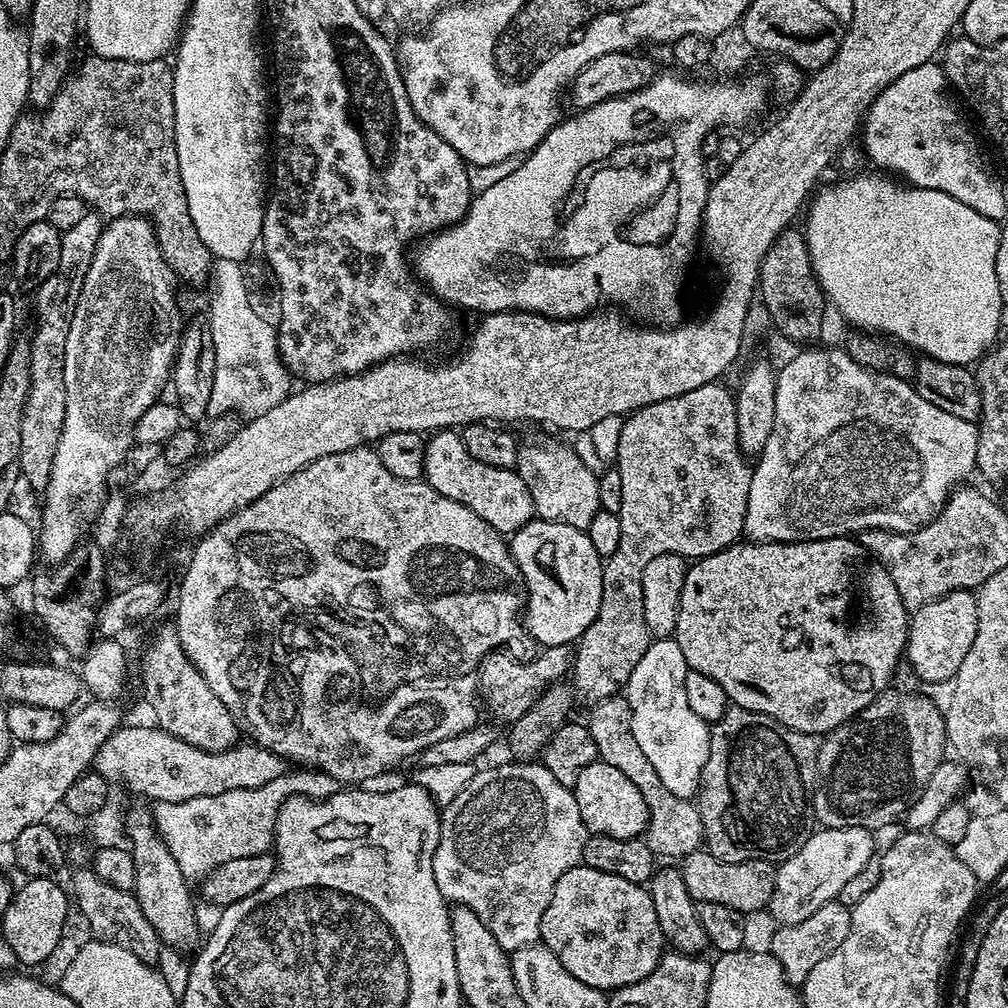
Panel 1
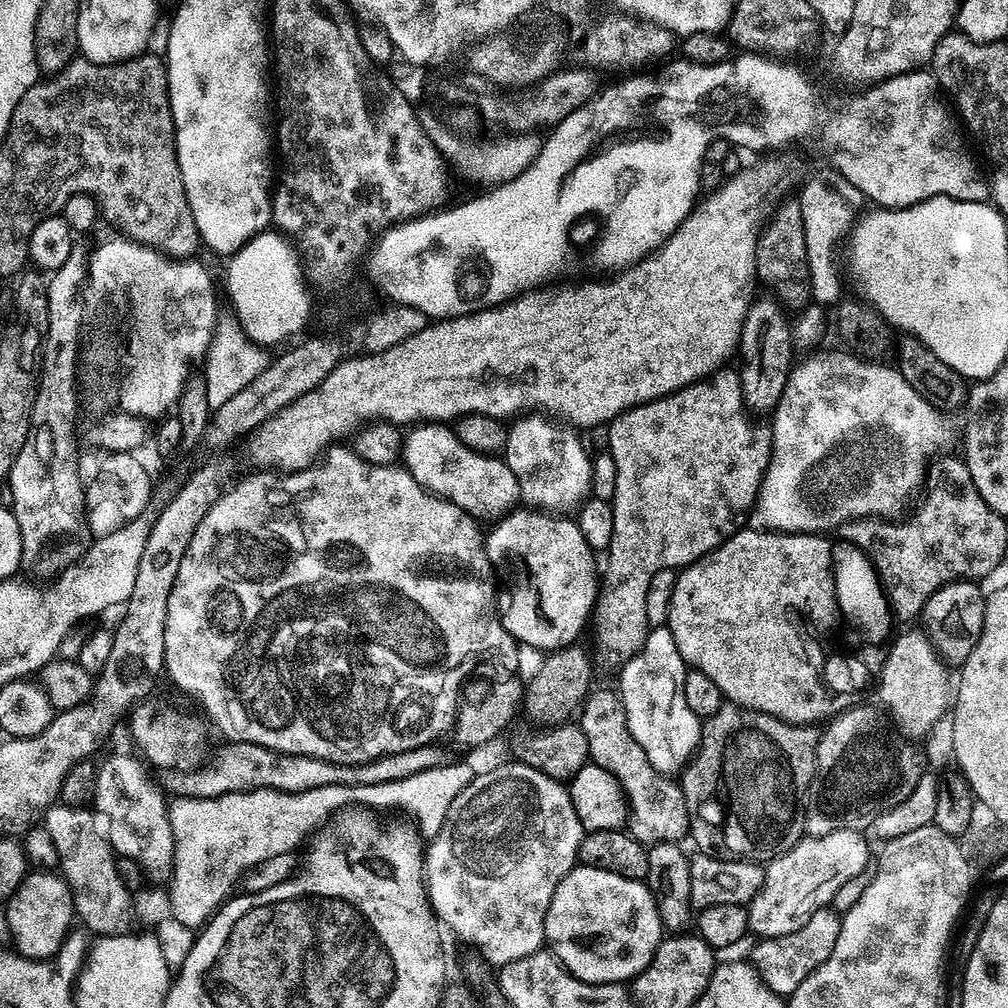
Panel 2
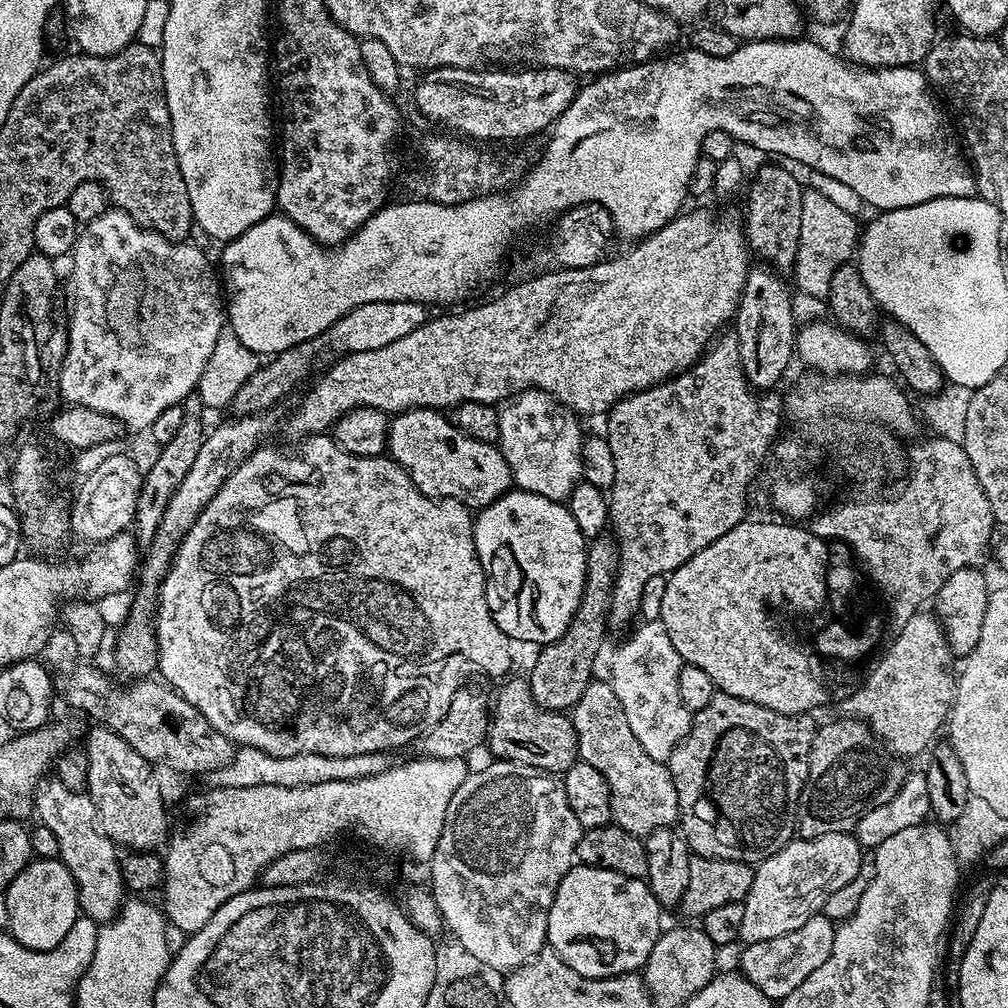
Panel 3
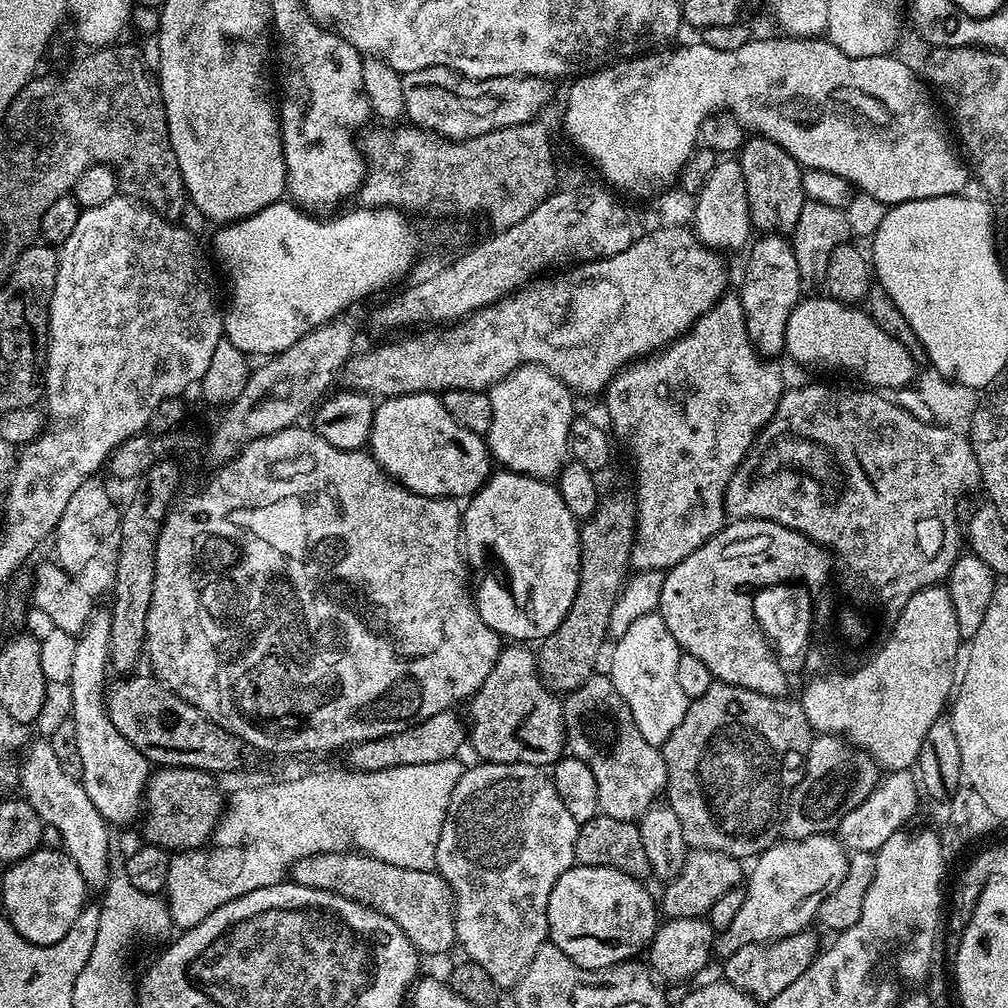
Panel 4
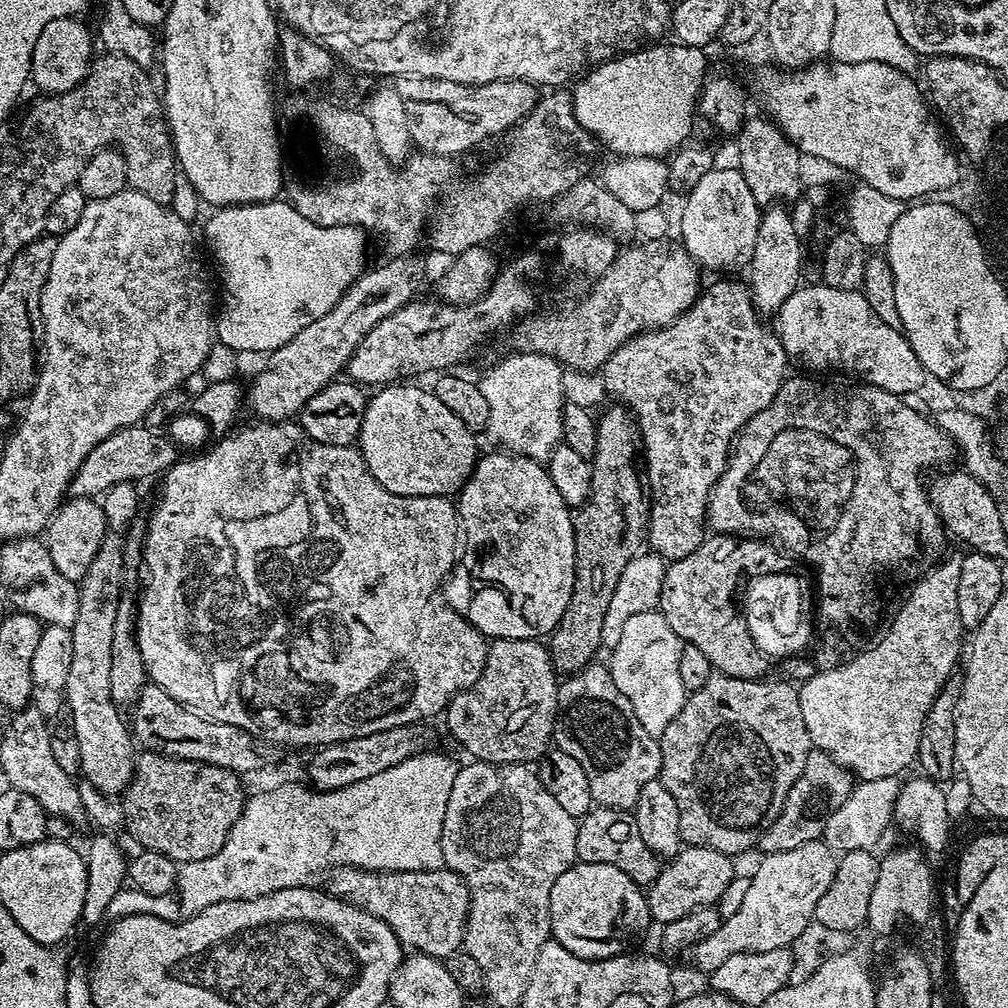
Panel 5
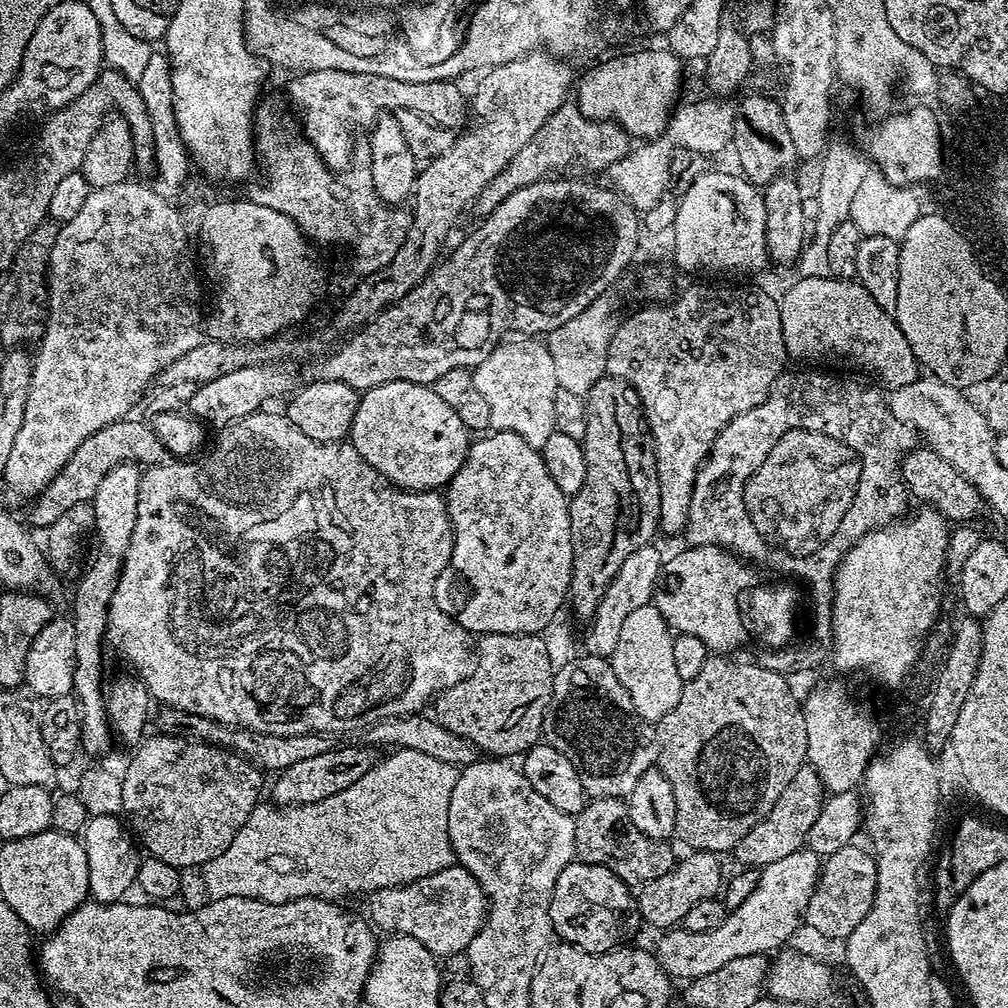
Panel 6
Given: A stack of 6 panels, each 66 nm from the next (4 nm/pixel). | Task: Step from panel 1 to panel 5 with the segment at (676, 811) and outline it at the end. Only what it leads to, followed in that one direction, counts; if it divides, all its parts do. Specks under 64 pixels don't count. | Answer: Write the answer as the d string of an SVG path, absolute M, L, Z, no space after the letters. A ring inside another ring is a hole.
M599 662L587 664L581 672L565 675L556 689L556 724L552 727L555 747L570 754L582 766L586 778L590 781L590 794L601 808L635 809L646 782L657 779L660 774L660 742L648 733L646 726L638 722L630 698L614 686L614 678L607 667Z

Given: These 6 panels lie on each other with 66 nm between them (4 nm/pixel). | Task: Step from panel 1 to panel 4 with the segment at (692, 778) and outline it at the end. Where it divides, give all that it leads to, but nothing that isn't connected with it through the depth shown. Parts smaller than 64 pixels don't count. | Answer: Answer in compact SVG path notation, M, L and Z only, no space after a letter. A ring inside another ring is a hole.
M656 612L630 622L630 626L619 633L620 641L612 652L612 672L610 679L613 686L622 694L626 706L638 722L638 731L646 742L662 746L670 734L682 722L689 706L689 699L682 694L677 677L680 647L676 645L674 634L666 630L666 622Z

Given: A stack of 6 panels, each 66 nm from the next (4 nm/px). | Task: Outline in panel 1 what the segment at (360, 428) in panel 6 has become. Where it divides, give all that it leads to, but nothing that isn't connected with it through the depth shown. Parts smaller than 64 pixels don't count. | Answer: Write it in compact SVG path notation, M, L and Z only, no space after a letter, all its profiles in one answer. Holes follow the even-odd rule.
M440 430L427 437L423 479L438 490L438 494L446 494L446 498L454 498L454 502L462 502L462 506L474 510L474 514L478 514L478 518L485 520L495 532L517 532L534 518L526 482L522 482L522 478L511 468L486 466L486 462L478 462L478 458L470 458L459 431Z

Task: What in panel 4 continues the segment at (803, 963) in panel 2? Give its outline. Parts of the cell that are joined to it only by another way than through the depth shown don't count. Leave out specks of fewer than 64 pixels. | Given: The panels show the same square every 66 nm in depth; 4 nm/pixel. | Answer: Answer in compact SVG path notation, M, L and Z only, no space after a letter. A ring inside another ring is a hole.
M812 930L795 932L781 940L772 940L768 944L747 944L734 954L723 957L723 979L733 984L738 990L742 990L757 1002L767 1002L778 998L786 986L791 986L806 974L806 970L816 961L821 951L822 943Z

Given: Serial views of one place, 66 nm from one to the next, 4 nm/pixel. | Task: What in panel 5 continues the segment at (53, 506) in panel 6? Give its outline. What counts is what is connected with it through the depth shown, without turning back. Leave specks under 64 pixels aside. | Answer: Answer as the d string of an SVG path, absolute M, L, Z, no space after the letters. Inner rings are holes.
M139 424L116 431L90 450L71 480L71 497L99 497L114 485L141 482L150 476L163 475L180 458L180 450L167 433Z

